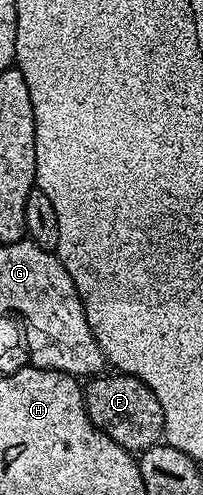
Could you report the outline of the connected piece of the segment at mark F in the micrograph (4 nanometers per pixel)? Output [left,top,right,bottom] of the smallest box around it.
[83,372,165,455]

